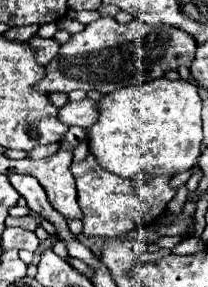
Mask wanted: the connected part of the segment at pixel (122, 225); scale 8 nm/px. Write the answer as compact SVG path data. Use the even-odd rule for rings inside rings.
M88 156L80 164L72 164L70 170L76 178L84 236L116 238L144 224L152 224L166 210L166 204L174 198L174 190L168 186L170 180L148 180L148 184L144 184L144 180L124 180L120 176L104 172L104 168L100 168L96 160L92 160L92 156Z

